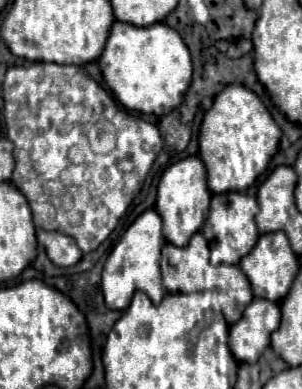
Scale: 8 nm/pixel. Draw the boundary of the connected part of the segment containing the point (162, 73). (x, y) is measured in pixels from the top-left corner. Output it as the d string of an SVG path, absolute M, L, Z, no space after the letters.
M115 21L105 45L103 55L99 57L99 67L102 75L114 97L127 110L139 113L151 113L151 115L165 115L173 107L177 107L183 101L183 95L191 83L191 55L187 45L183 43L181 35L171 29L167 23L155 23L147 27L127 25L121 21Z

